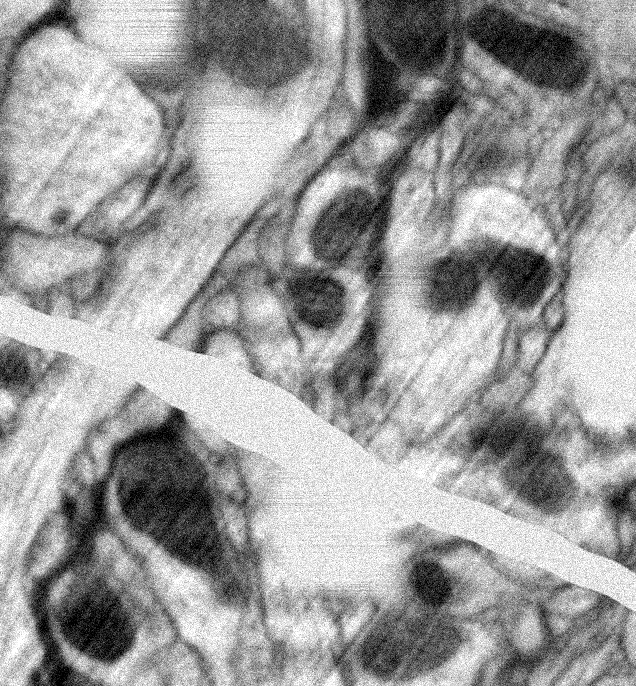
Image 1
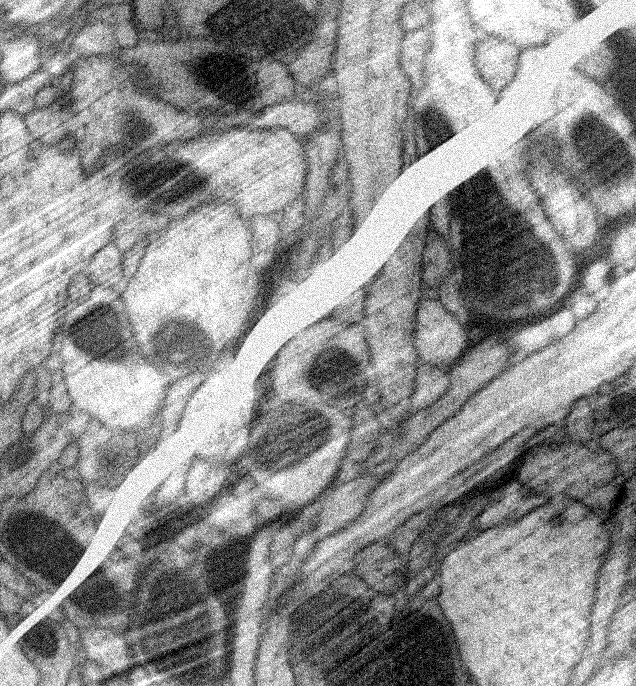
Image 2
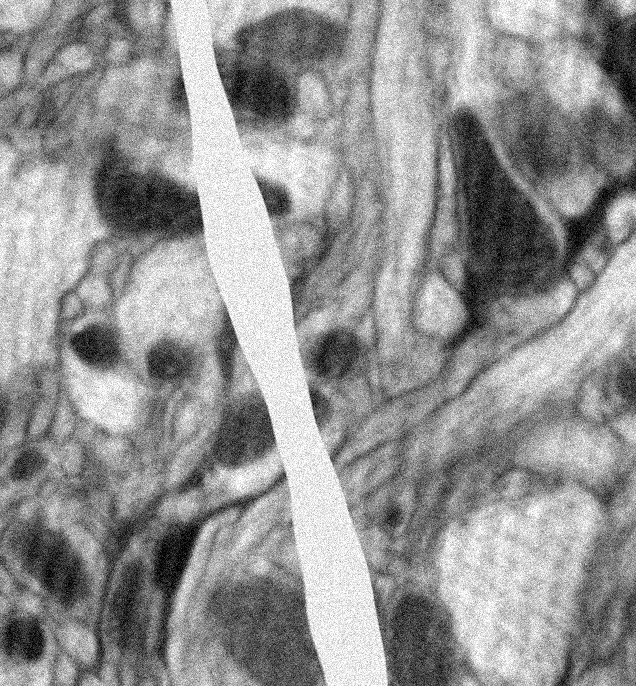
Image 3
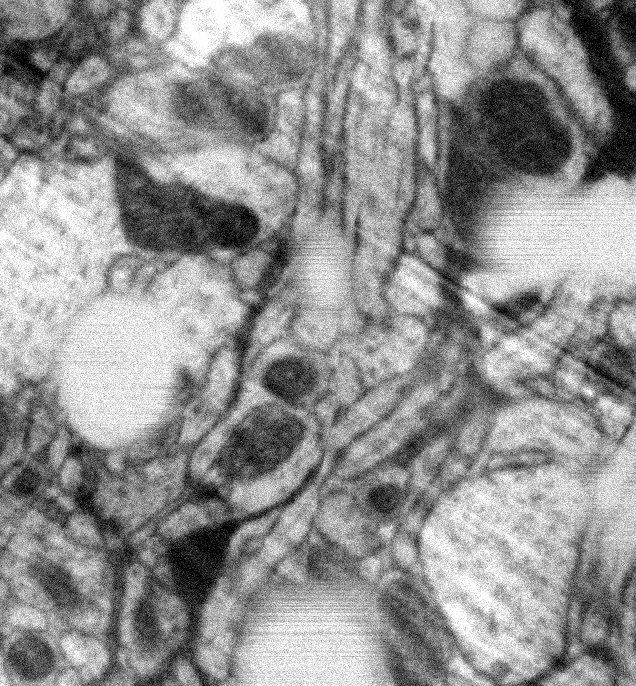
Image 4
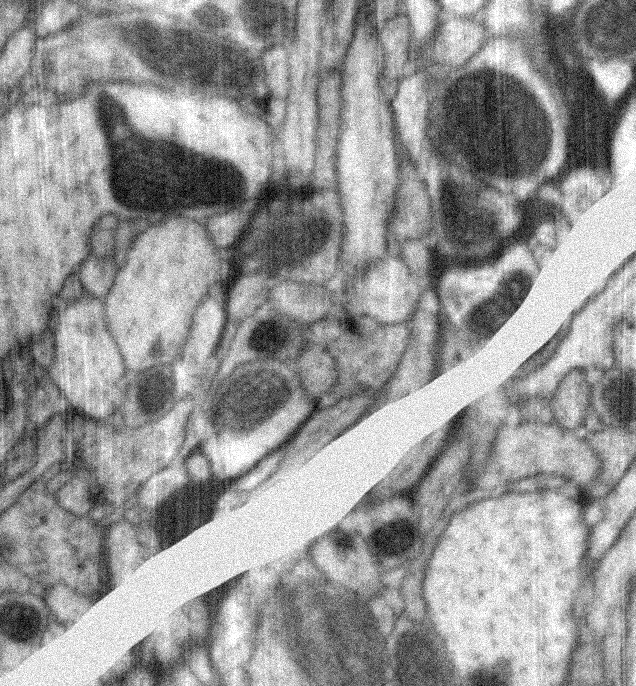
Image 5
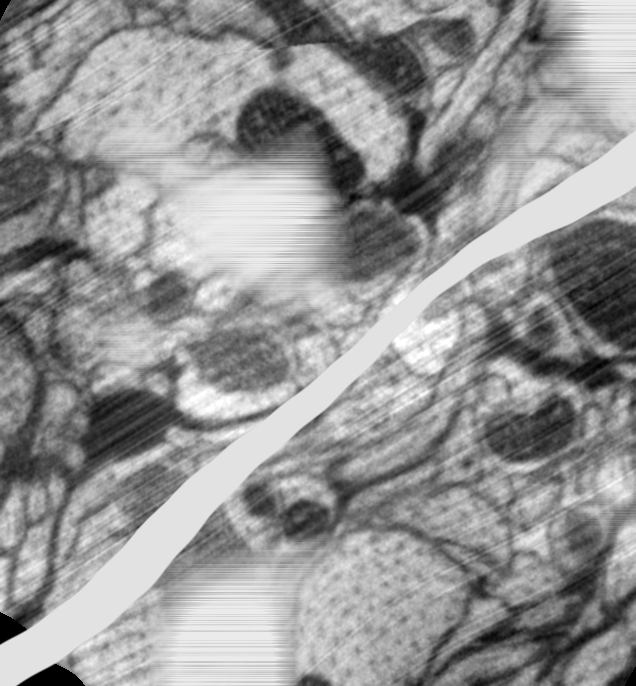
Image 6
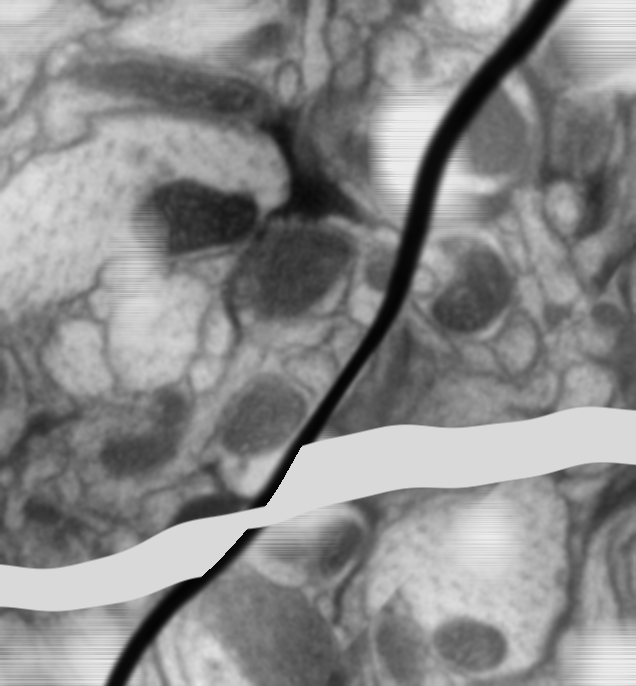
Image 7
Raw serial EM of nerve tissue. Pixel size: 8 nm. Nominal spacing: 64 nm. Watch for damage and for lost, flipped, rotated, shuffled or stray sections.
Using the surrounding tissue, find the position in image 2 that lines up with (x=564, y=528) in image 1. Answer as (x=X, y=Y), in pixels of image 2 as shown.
(x=117, y=79)

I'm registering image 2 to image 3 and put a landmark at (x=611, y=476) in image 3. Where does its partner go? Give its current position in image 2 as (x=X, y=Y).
(x=600, y=489)

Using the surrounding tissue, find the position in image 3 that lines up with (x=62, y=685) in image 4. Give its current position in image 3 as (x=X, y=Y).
(x=54, y=668)

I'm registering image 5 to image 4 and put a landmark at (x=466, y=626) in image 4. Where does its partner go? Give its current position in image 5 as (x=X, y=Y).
(x=476, y=665)

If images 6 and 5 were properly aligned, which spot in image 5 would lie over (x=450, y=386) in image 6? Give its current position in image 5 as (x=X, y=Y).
(x=417, y=313)

